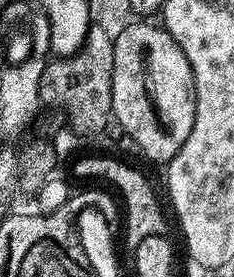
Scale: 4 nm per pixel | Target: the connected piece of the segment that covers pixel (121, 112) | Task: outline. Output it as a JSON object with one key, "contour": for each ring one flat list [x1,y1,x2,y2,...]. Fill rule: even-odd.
{"contour":[[137,19,130,23,118,37,114,37,115,67,111,83,111,103,113,104,114,122,121,124,121,129,137,144,137,149,149,161,168,163,187,143,191,127,195,123,195,95,193,94,193,72,187,55,171,39,171,35,160,24,148,25,148,20]]}

